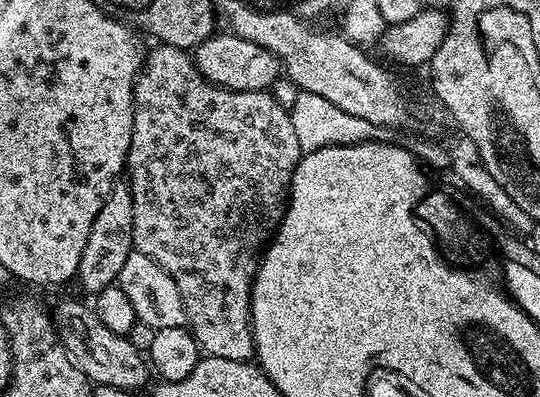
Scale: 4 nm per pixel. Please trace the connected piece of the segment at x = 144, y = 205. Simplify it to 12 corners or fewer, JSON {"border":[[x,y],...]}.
{"border":[[157,45],[133,86],[133,246],[205,355],[302,157],[288,110]]}

